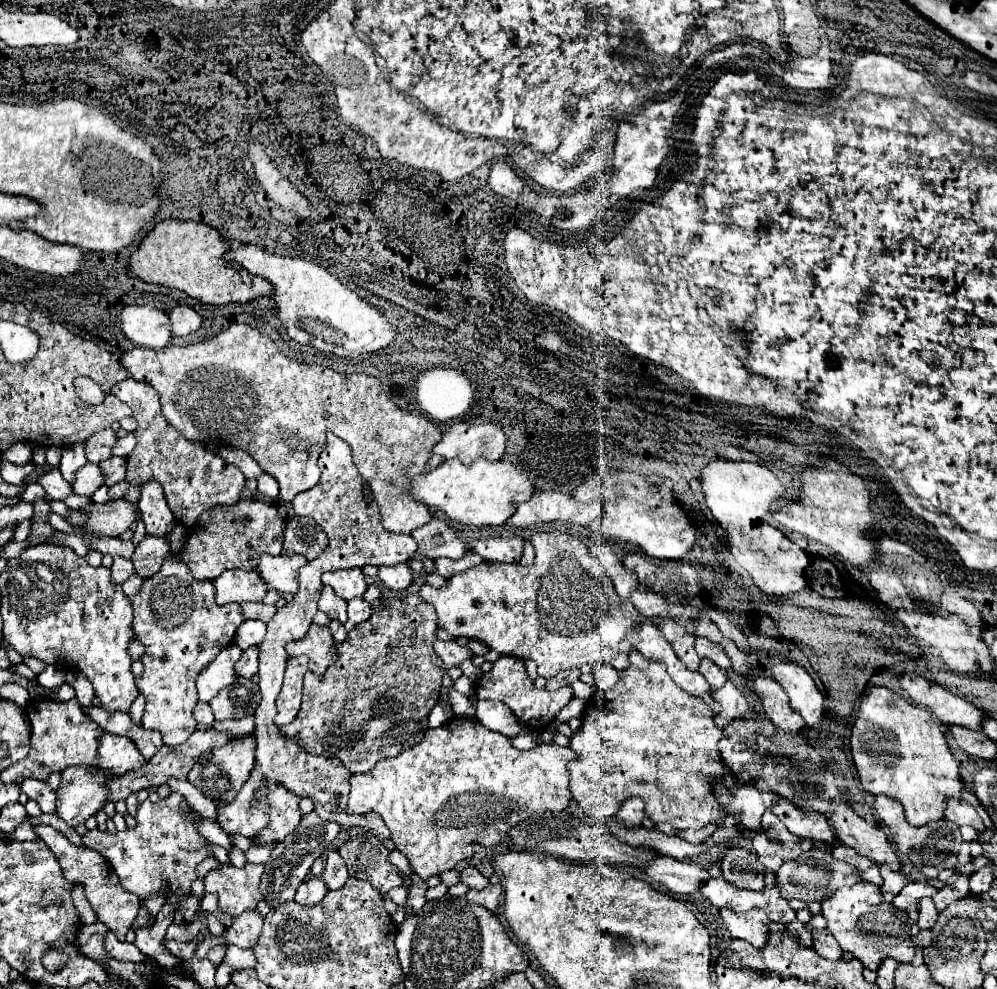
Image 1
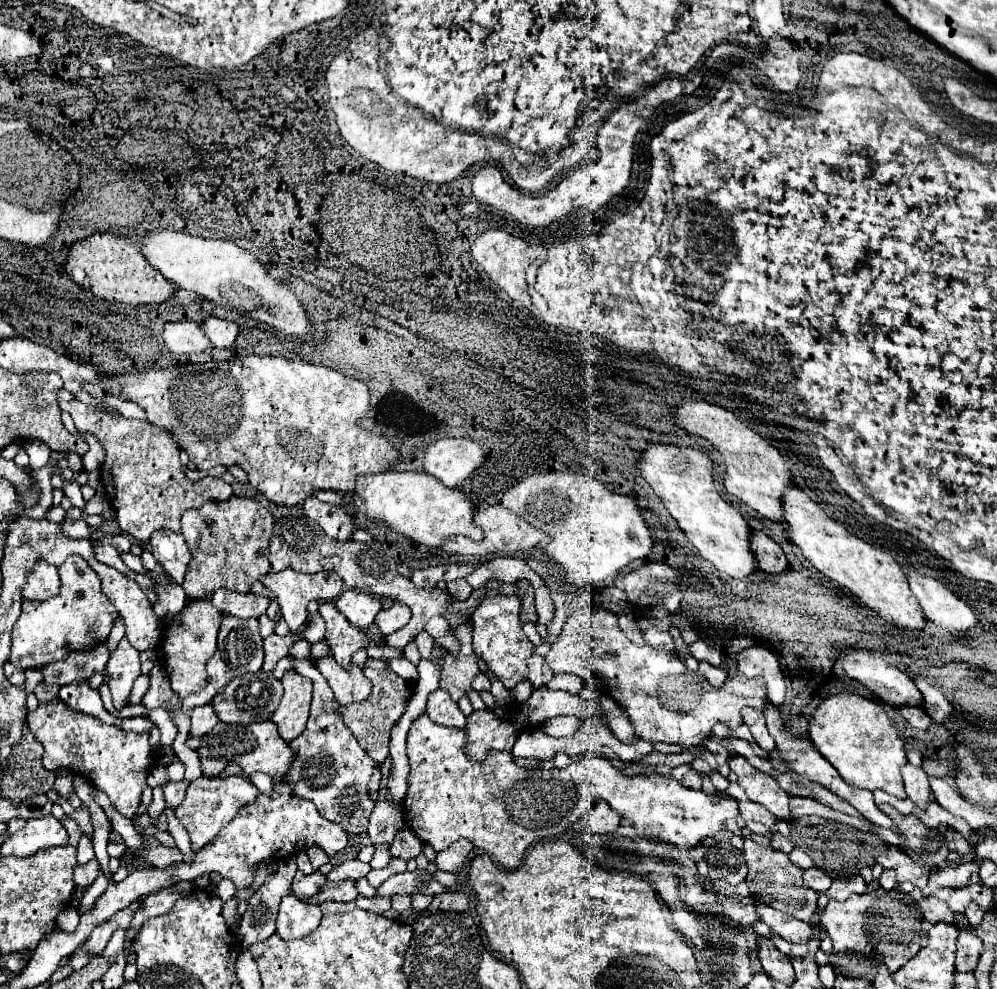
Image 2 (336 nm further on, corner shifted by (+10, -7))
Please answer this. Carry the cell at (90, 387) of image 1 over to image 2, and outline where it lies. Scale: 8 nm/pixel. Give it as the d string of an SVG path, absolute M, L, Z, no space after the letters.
M59 392L61 410L69 412L79 430L87 430L97 436L107 456L101 466L103 490L115 510L115 520L125 536L131 536L139 542L149 542L151 534L159 528L177 532L179 518L185 510L201 508L211 500L227 500L233 494L231 484L219 476L205 476L197 482L189 480L181 470L179 446L177 442L161 428L153 426L147 420L125 418L119 412L101 412L87 408L71 392Z

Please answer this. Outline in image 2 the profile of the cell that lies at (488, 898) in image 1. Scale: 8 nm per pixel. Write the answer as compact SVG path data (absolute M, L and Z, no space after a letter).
M447 890L447 892L441 892L433 898L431 906L429 906L429 912L435 912L435 910L453 910L453 912L465 912L469 910L471 906L471 898L463 892L453 892L453 890Z

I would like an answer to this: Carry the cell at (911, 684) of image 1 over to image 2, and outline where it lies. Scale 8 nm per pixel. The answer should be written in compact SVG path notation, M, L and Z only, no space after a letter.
M865 650L845 652L843 670L849 678L867 686L887 706L921 706L921 692L913 680L899 668L887 664L877 656L871 656Z

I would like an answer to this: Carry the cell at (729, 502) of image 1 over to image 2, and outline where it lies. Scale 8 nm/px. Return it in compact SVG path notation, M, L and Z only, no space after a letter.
M653 444L643 452L639 468L641 476L663 500L665 508L677 520L679 528L687 534L701 558L733 578L747 578L755 574L757 558L751 550L751 528L743 514L715 490L713 462L705 452L687 446Z

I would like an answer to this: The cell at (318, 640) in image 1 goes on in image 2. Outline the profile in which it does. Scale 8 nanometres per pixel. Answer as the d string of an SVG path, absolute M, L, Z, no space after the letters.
M327 656L313 660L313 666L325 676L339 704L353 704L365 700L371 692L371 682L363 676L361 668L355 664L351 664L353 666L351 670L345 670L331 656Z

